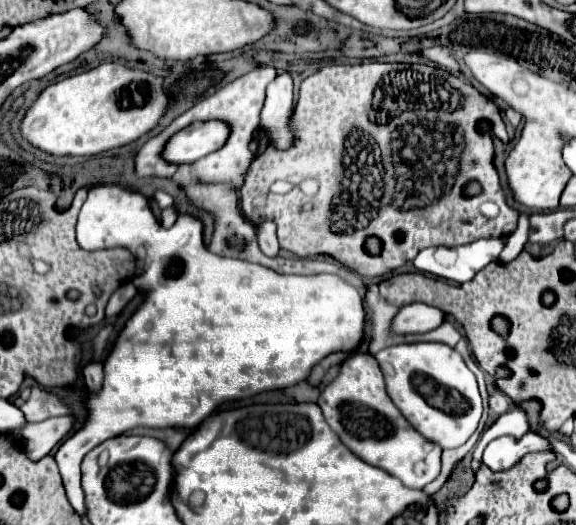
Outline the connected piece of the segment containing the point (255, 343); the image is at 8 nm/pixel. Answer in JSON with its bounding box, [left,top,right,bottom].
[55,185,365,509]

